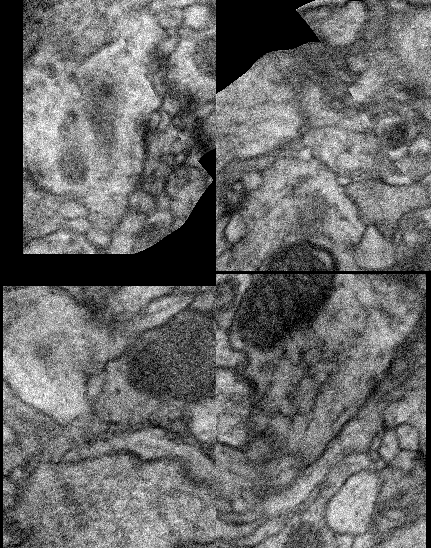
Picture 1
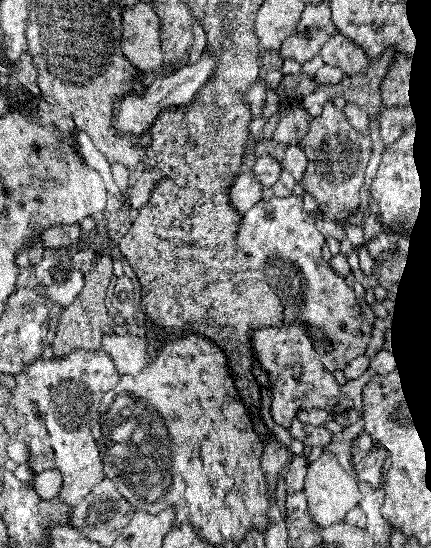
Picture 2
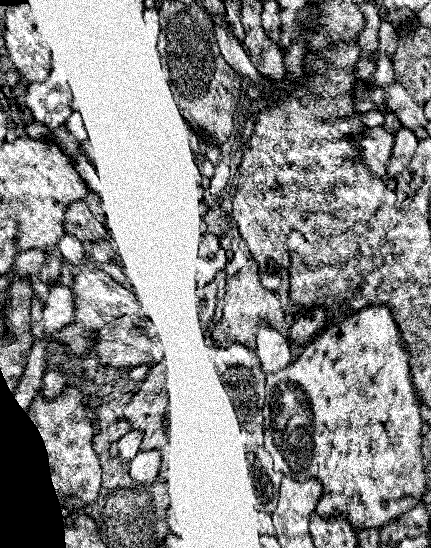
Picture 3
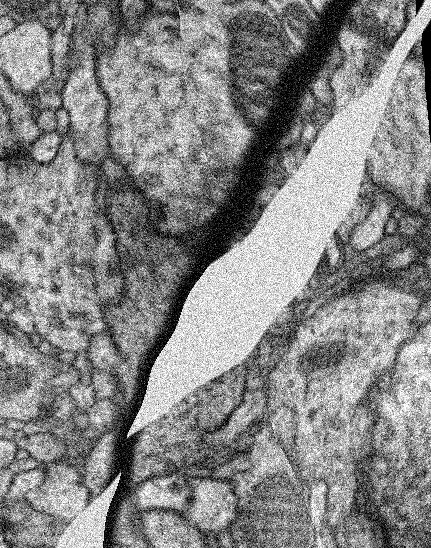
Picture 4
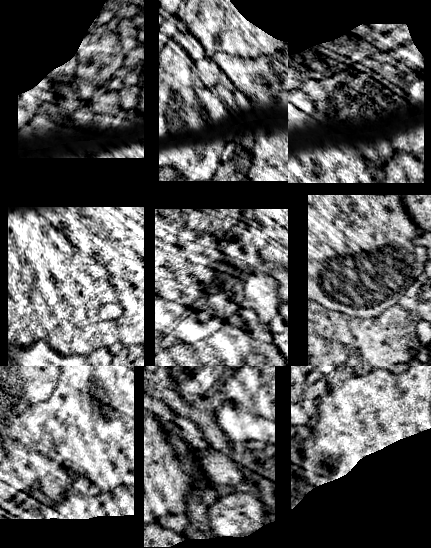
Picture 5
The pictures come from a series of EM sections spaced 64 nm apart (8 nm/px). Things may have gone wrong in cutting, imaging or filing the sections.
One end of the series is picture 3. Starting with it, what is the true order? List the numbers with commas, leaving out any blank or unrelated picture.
3, 2, 1, 5, 4

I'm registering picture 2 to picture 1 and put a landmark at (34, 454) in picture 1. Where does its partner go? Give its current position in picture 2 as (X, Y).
(110, 245)

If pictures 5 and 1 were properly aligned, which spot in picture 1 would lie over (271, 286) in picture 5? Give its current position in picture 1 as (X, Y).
(372, 260)

